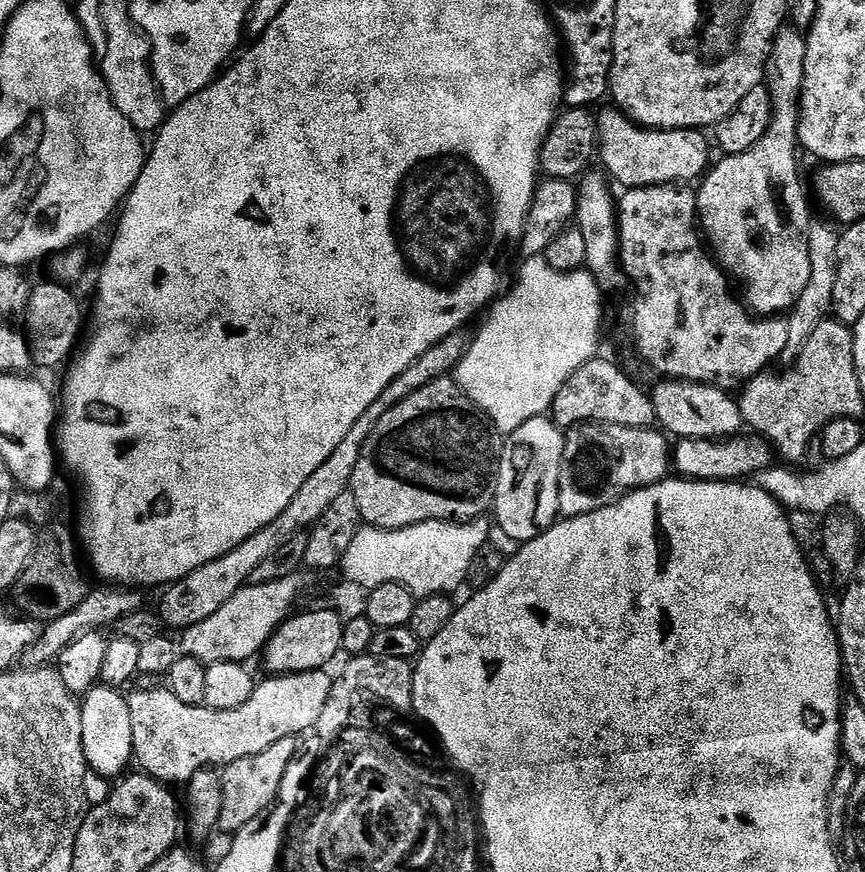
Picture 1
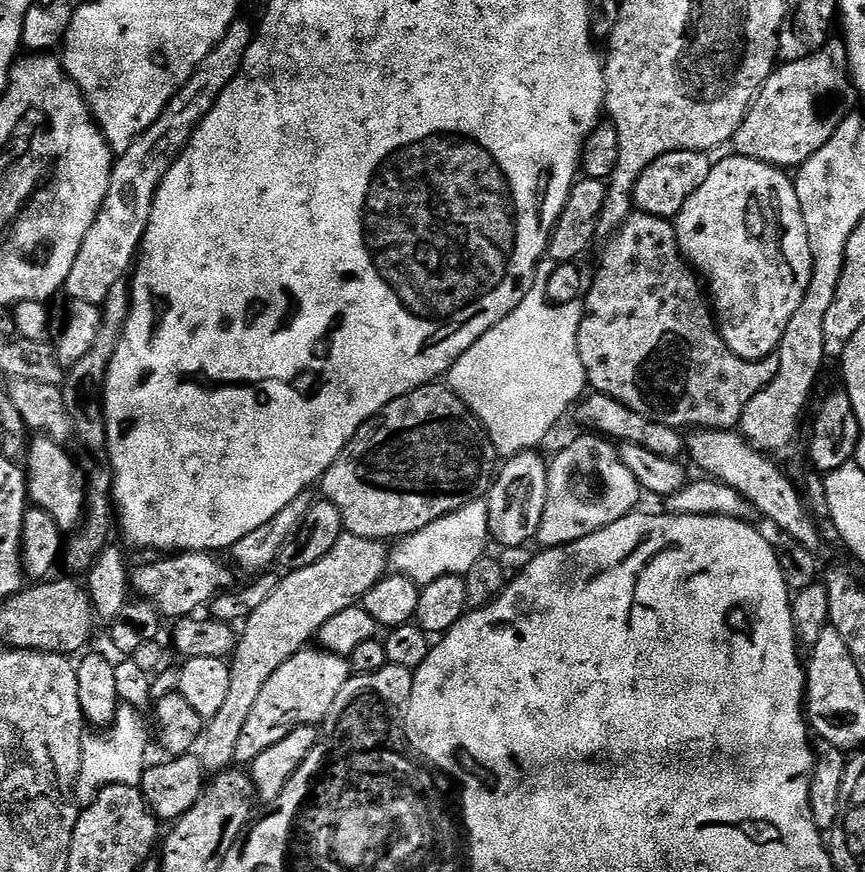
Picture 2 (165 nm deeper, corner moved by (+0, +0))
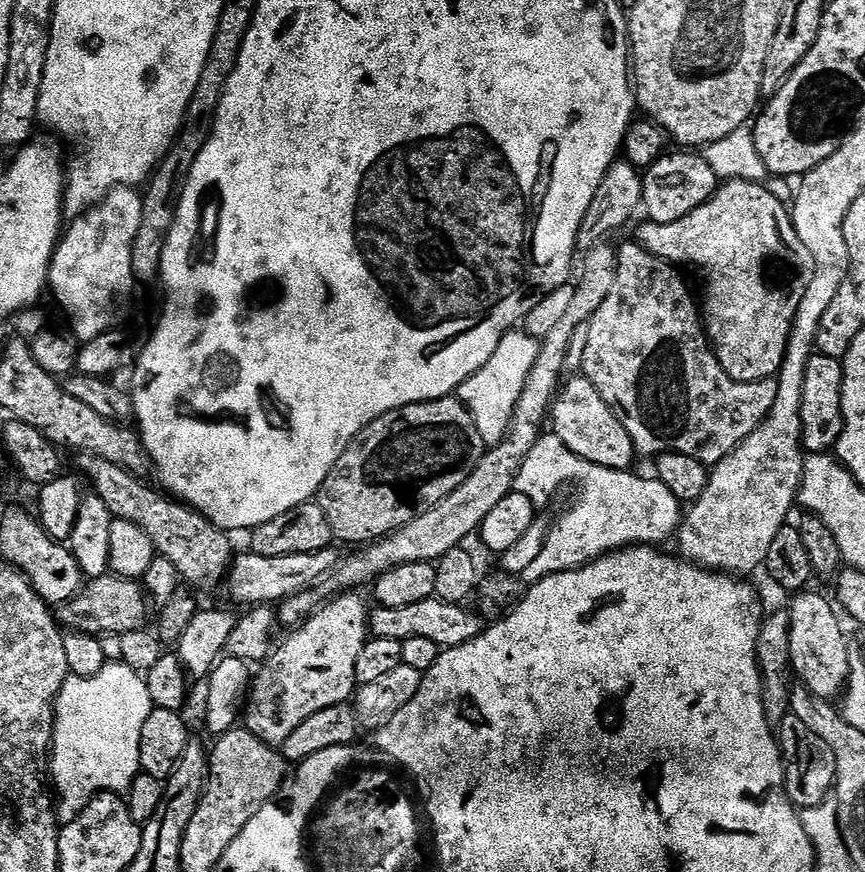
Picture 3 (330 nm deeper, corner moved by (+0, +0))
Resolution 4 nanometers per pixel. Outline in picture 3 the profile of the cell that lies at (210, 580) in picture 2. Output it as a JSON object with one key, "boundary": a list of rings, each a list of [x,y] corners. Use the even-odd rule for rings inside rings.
{"boundary":[[[335,547],[314,550],[314,554],[278,554],[278,558],[262,558],[251,550],[245,551],[245,556],[237,555],[232,561],[232,567],[226,577],[226,589],[243,606],[276,606],[280,601],[290,598],[294,594],[300,594],[317,587],[320,579],[327,577],[332,569],[340,563],[341,553],[336,553]]]}

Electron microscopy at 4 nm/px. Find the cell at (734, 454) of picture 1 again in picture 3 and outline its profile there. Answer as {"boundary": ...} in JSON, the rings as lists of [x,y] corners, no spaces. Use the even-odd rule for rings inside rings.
{"boundary":[[[582,374],[570,376],[561,383],[556,398],[552,401],[551,435],[562,438],[562,442],[570,451],[587,462],[609,467],[610,470],[629,471],[633,467],[631,464],[638,460],[638,453],[630,434],[622,426],[622,422],[618,422],[614,410],[606,406],[602,394],[594,390],[594,382],[590,382]]]}

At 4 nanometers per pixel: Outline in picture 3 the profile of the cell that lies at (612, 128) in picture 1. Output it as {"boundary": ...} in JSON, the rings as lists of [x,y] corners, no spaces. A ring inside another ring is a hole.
{"boundary":[[[672,150],[651,164],[643,173],[644,203],[642,212],[651,223],[669,224],[686,218],[698,206],[702,206],[718,187],[718,177],[703,155],[692,150]]]}

